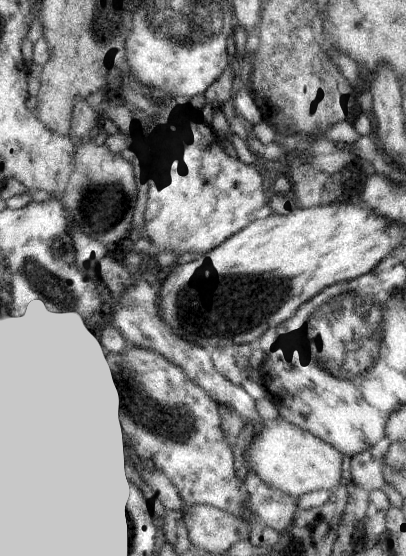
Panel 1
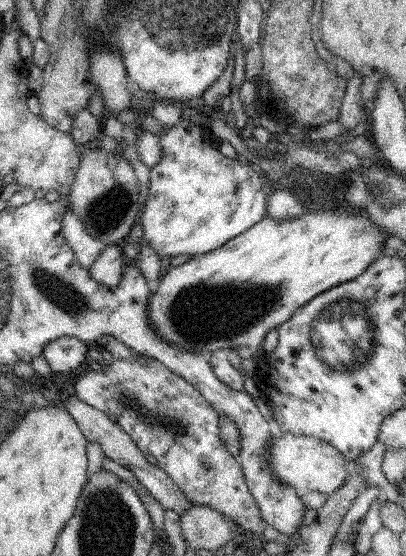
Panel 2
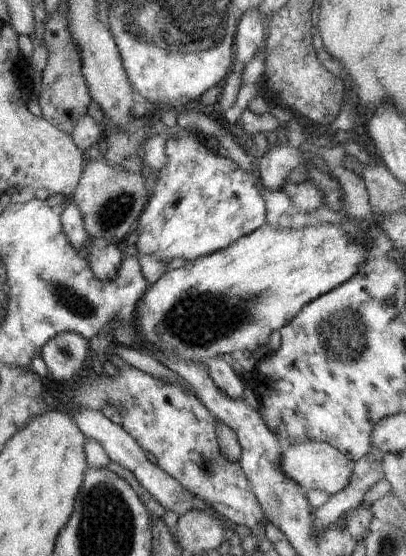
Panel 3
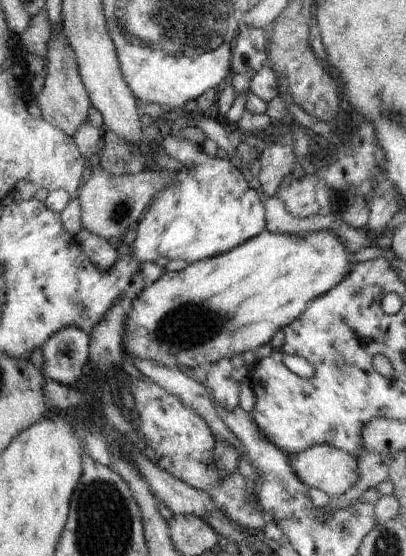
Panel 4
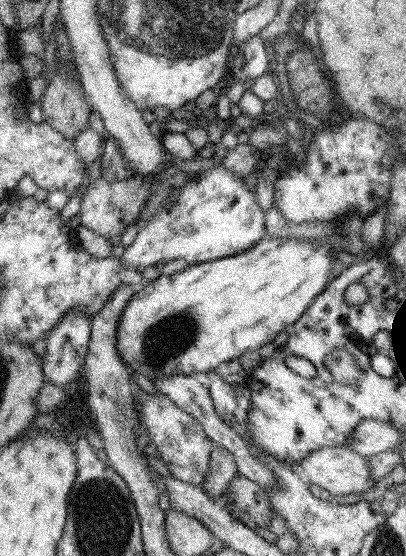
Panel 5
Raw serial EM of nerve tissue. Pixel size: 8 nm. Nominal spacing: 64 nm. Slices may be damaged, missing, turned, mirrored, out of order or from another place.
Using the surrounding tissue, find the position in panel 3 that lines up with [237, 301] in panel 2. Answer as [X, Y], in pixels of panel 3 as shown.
[237, 301]

